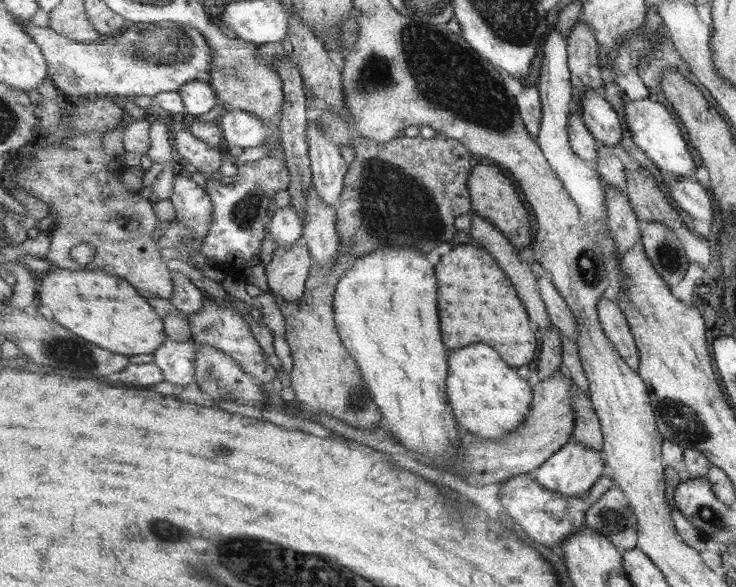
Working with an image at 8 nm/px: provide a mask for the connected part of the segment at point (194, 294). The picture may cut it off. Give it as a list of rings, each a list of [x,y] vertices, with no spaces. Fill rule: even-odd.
[[[172,271],[172,274],[174,275],[174,293],[169,301],[186,315],[198,313],[205,302],[203,291],[187,273]]]

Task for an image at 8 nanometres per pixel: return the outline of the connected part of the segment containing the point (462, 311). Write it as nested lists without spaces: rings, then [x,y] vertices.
[[[477,244],[457,245],[437,264],[437,278],[439,314],[443,322],[443,340],[447,346],[455,350],[475,342],[485,342],[495,346],[495,350],[499,350],[511,366],[525,366],[535,360],[539,342],[531,330],[529,314],[511,280],[487,250],[477,248]]]

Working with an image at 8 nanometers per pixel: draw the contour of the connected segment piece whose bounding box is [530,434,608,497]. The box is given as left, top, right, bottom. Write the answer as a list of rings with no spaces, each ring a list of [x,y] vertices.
[[[573,434],[570,441],[559,452],[550,456],[543,466],[533,470],[530,475],[549,490],[570,497],[585,497],[607,471],[605,455],[601,451],[579,442],[579,439]]]

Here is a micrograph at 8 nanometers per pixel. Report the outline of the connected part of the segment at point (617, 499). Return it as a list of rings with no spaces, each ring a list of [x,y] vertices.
[[[619,486],[604,495],[587,511],[587,527],[606,534],[620,551],[638,546],[638,516]]]

